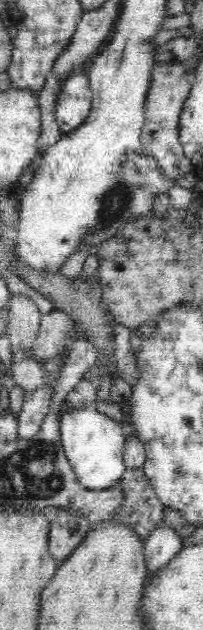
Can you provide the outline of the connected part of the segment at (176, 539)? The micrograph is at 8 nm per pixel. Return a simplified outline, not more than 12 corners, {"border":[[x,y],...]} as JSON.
{"border":[[163,521],[145,538],[151,573],[182,550],[183,539]]}

